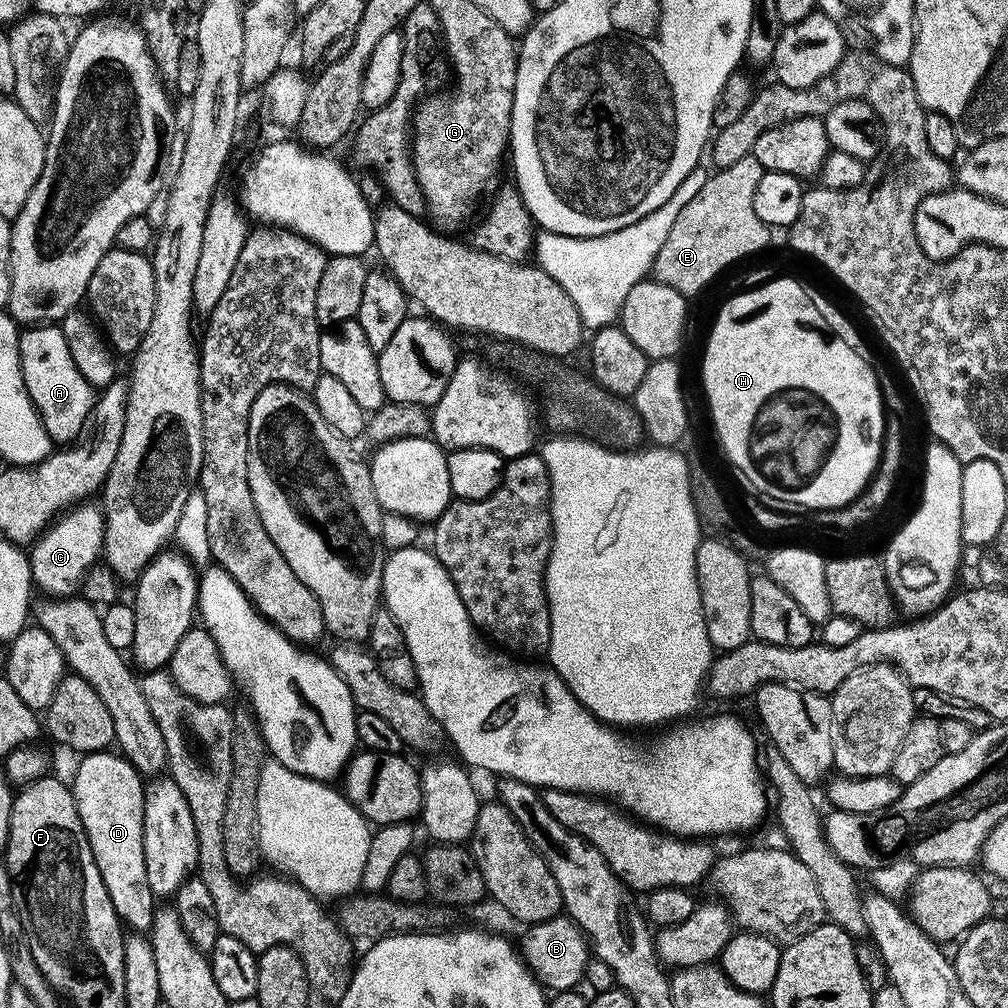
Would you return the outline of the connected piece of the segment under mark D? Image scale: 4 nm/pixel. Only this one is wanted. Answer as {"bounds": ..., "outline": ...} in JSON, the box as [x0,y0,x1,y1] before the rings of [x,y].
{"bounds":[70,750,158,934],"outline":[[[112,750],[90,752],[76,768],[76,777],[70,780],[72,795],[76,797],[78,814],[98,866],[102,882],[106,882],[106,894],[119,914],[121,921],[133,933],[144,934],[151,929],[152,913],[158,907],[157,897],[152,895],[150,882],[146,878],[146,854],[144,853],[144,790],[145,781],[129,760]]]}

